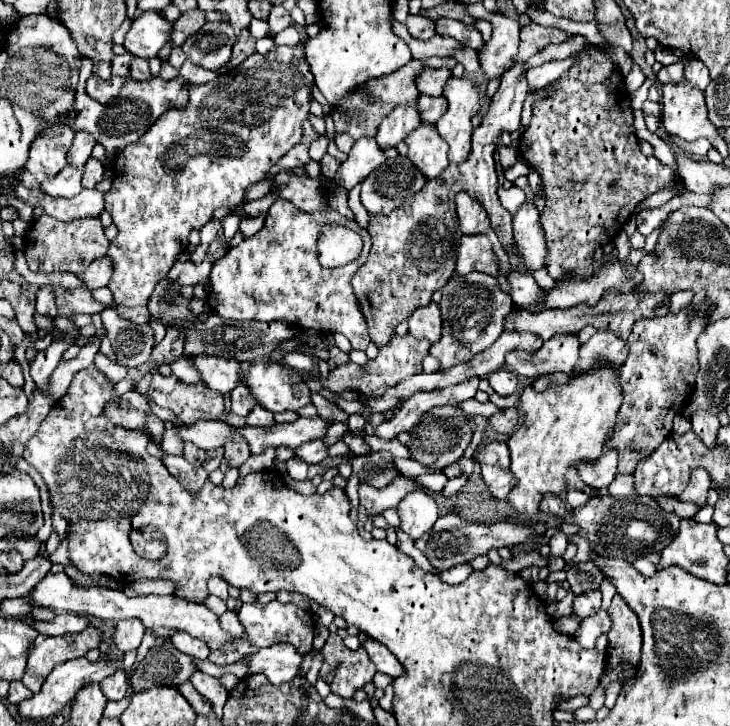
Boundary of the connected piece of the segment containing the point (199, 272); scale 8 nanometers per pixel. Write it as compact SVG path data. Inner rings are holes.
M204 259L200 265L194 265L192 261L176 261L174 269L168 273L168 281L170 283L180 283L180 285L196 285L200 281L204 281L210 275L212 263L208 259Z

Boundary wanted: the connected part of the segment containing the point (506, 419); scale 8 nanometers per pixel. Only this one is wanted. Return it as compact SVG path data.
M518 407L502 409L500 413L496 413L496 415L490 417L490 425L494 427L494 431L502 433L502 435L510 435L516 429L518 423L520 423L520 411L518 411Z

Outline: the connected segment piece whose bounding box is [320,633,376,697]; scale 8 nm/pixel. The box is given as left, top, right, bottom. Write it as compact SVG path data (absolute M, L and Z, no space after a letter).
M330 633L324 649L324 663L320 669L320 675L326 677L328 671L336 671L336 677L330 685L332 693L340 697L352 697L356 689L364 687L368 681L372 681L376 667L360 647L358 651L350 651L338 633Z

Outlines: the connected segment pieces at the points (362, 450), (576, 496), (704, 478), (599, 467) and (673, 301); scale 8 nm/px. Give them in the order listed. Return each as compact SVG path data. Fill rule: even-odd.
M349 430L342 437L342 441L348 445L355 455L366 455L372 452L370 446L361 436L353 436Z
M568 490L566 501L571 509L585 505L590 499L589 495L579 490Z
M696 469L696 471L692 471L688 487L680 495L680 499L682 501L692 501L692 503L698 503L698 505L706 505L708 491L710 491L710 475L708 475L708 471Z
M608 451L604 453L596 463L580 463L576 469L578 469L578 475L580 479L592 487L592 489L606 489L614 475L616 475L616 465L618 465L618 453L616 451Z
M676 291L670 295L670 311L678 313L684 305L688 305L694 297L694 291Z

